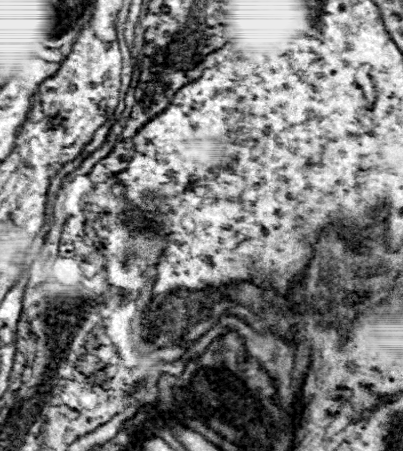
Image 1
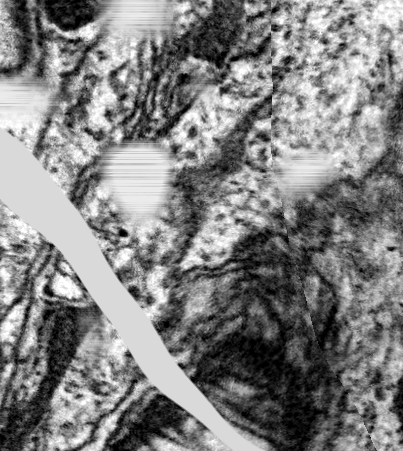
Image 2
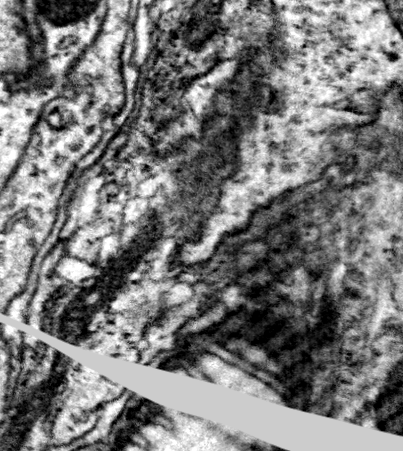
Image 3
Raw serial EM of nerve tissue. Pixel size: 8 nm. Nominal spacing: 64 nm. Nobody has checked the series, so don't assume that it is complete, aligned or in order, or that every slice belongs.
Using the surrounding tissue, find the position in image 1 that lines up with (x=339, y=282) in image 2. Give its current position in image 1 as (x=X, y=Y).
(x=322, y=312)

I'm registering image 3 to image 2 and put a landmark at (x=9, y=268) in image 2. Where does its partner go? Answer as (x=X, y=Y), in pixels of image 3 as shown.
(x=12, y=248)

